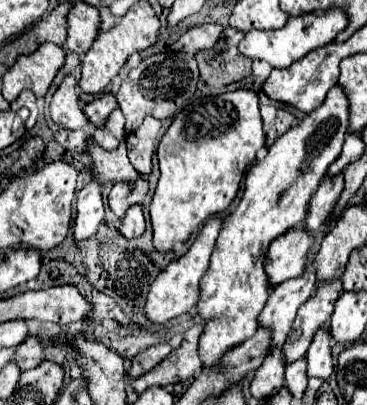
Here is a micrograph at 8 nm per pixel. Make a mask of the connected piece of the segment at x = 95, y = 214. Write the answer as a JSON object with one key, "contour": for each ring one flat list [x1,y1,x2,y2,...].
{"contour":[[91,181,79,191,79,197,77,197,77,217,73,225,75,243,93,237,101,221,103,221,101,185,97,181]]}

